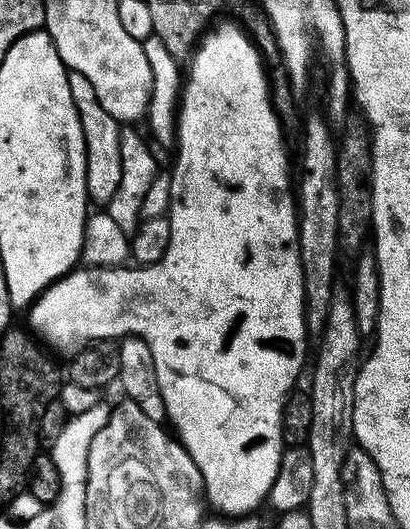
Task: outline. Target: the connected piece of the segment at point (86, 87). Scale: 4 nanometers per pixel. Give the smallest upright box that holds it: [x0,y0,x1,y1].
[75,76,129,212]

